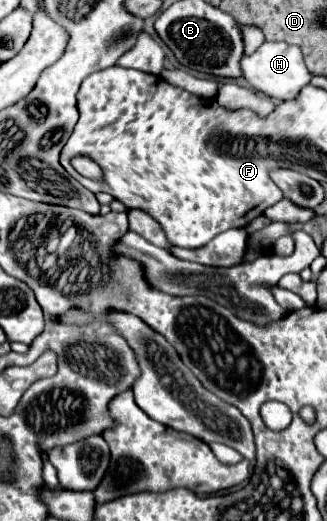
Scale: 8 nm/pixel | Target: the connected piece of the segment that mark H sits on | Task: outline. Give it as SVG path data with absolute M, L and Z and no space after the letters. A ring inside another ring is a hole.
M265 42L255 54L243 56L241 60L241 70L243 78L259 92L267 94L269 98L275 100L295 100L299 96L301 88L311 82L311 72L305 66L301 48L287 44L287 42Z

